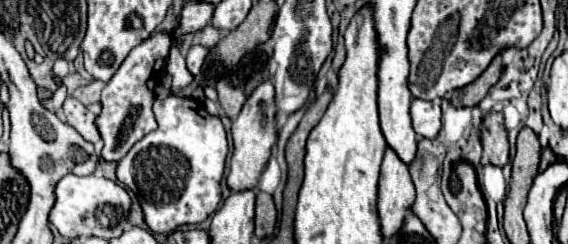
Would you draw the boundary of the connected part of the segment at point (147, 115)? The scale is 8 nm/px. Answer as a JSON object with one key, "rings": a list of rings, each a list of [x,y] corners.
{"rings":[[[163,30],[147,40],[143,40],[137,48],[131,50],[127,60],[121,64],[117,74],[105,84],[101,92],[101,112],[95,120],[95,126],[103,138],[103,148],[99,158],[105,162],[119,162],[135,142],[139,142],[145,134],[157,128],[155,116],[151,110],[151,100],[155,100],[155,86],[159,76],[165,70],[165,62],[171,48],[171,32]]]}

